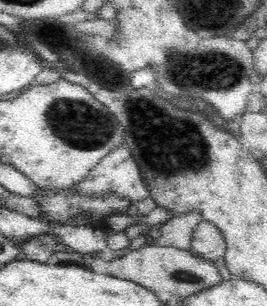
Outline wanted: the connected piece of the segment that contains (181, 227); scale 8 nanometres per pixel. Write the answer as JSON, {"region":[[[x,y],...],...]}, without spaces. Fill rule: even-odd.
{"region":[[[197,210],[188,214],[174,216],[161,227],[160,246],[172,246],[181,250],[191,250],[193,230],[203,217]]]}

